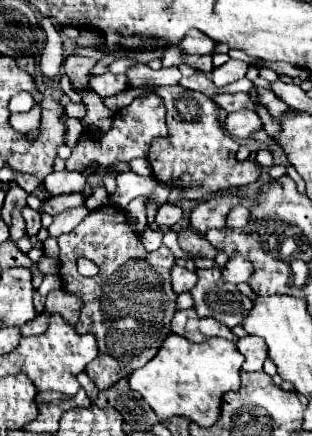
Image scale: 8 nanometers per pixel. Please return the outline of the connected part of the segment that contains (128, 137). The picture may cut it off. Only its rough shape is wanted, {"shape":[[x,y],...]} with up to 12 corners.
{"shape":[[157,93],[137,97],[113,115],[103,137],[83,137],[67,171],[147,157],[165,137],[165,105]]}

